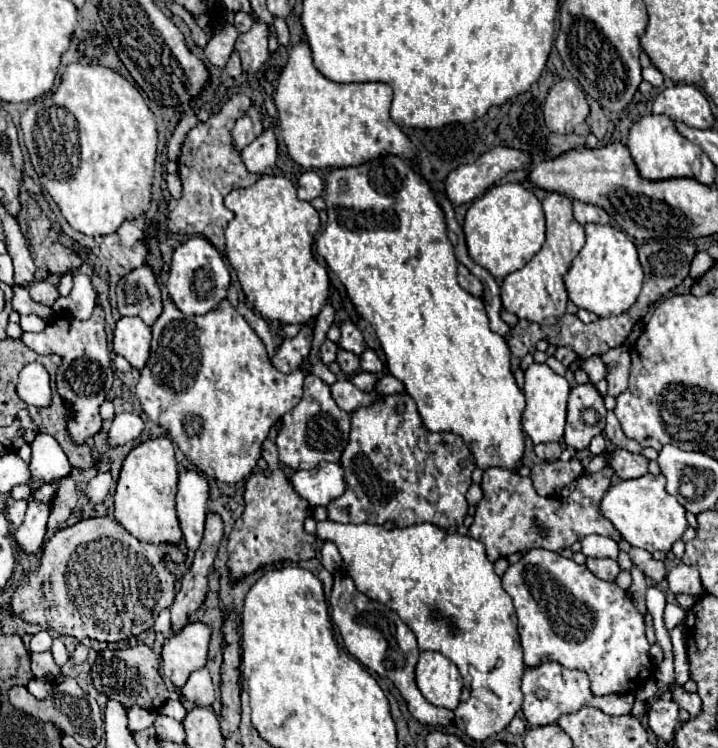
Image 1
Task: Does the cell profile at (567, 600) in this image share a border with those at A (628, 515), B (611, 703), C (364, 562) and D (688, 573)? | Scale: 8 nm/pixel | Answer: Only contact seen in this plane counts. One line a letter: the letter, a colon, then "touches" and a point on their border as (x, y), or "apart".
A: apart
B: touches (585, 674)
C: touches (515, 614)
D: apart

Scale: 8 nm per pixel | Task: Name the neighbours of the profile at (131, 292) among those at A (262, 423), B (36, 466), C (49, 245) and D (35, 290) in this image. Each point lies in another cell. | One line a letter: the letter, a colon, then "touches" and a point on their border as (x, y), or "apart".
A: touches (160, 314)
B: apart
C: apart
D: apart

